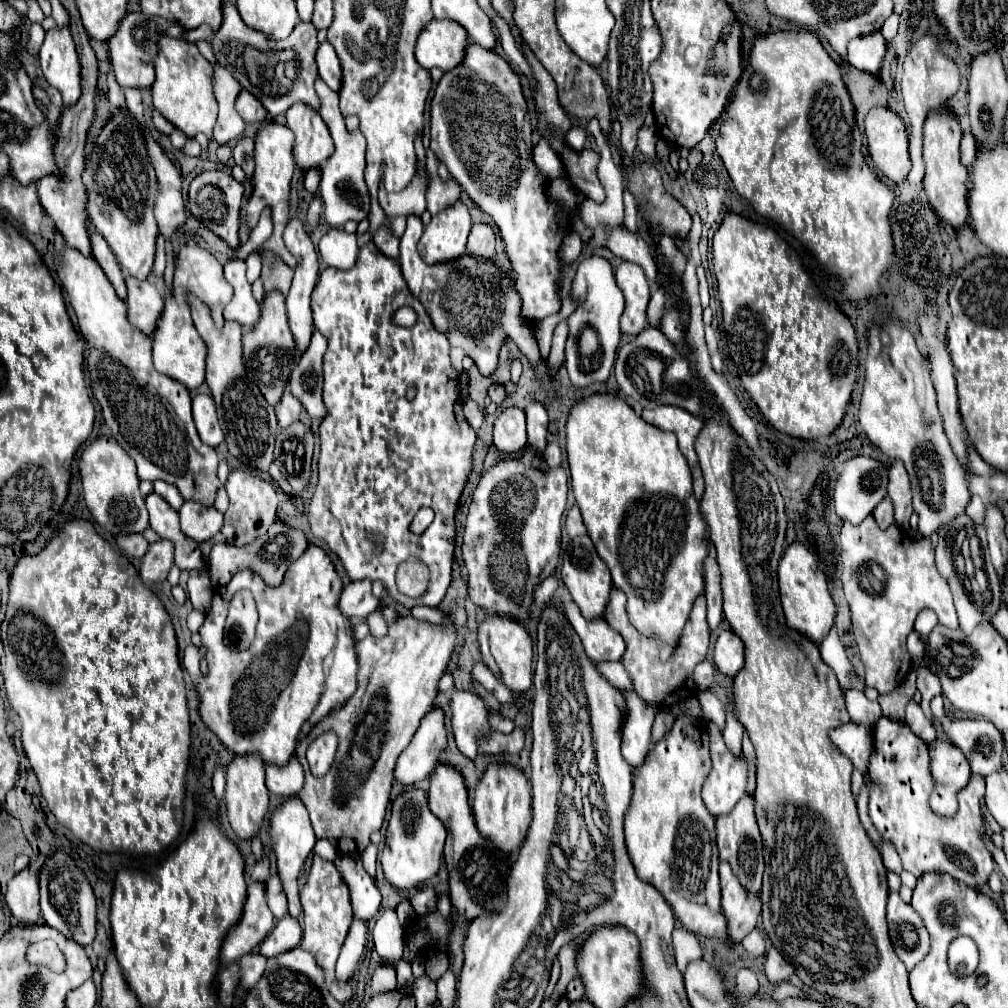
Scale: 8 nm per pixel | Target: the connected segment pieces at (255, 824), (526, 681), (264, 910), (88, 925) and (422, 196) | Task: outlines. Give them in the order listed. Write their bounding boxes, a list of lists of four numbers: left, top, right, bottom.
[[226,754,268,838],[478,616,534,694],[222,882,274,968],[40,852,96,946],[378,168,428,216]]

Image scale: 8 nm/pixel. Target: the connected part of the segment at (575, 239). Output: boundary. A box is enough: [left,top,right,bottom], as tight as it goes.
[562,232,582,266]

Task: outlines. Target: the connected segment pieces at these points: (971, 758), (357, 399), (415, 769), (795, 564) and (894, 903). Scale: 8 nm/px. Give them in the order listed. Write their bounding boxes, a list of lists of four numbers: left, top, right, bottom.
[[942,718,1004,776],[308,242,476,608],[394,708,446,786],[778,542,836,644],[886,892,930,972]]

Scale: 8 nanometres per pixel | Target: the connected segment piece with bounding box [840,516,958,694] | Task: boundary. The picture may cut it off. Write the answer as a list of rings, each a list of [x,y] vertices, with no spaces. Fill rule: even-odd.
[[[872,516],[864,518],[860,524],[844,522],[840,528],[840,558],[842,558],[842,584],[844,594],[852,612],[852,634],[858,644],[860,660],[864,664],[866,686],[876,688],[880,694],[890,692],[894,686],[904,682],[912,668],[912,658],[906,650],[906,636],[914,630],[914,620],[922,608],[930,608],[938,616],[938,624],[946,628],[958,628],[956,608],[952,604],[952,594],[946,580],[938,574],[934,566],[934,548],[928,538],[912,538],[904,534],[896,524],[880,530]]]

